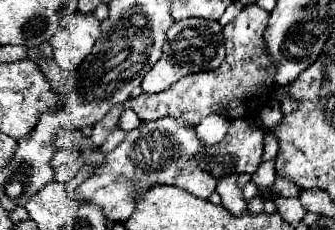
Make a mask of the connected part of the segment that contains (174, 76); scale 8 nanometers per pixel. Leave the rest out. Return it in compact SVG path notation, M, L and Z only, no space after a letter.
M187 17L181 21L175 21L167 33L165 33L165 45L163 45L163 55L155 63L155 67L147 73L145 81L141 83L145 93L159 93L171 87L171 83L179 81L185 75L197 73L197 71L211 71L221 65L225 59L225 45L223 45L223 33L221 25L217 21L209 19L197 19L197 17Z

